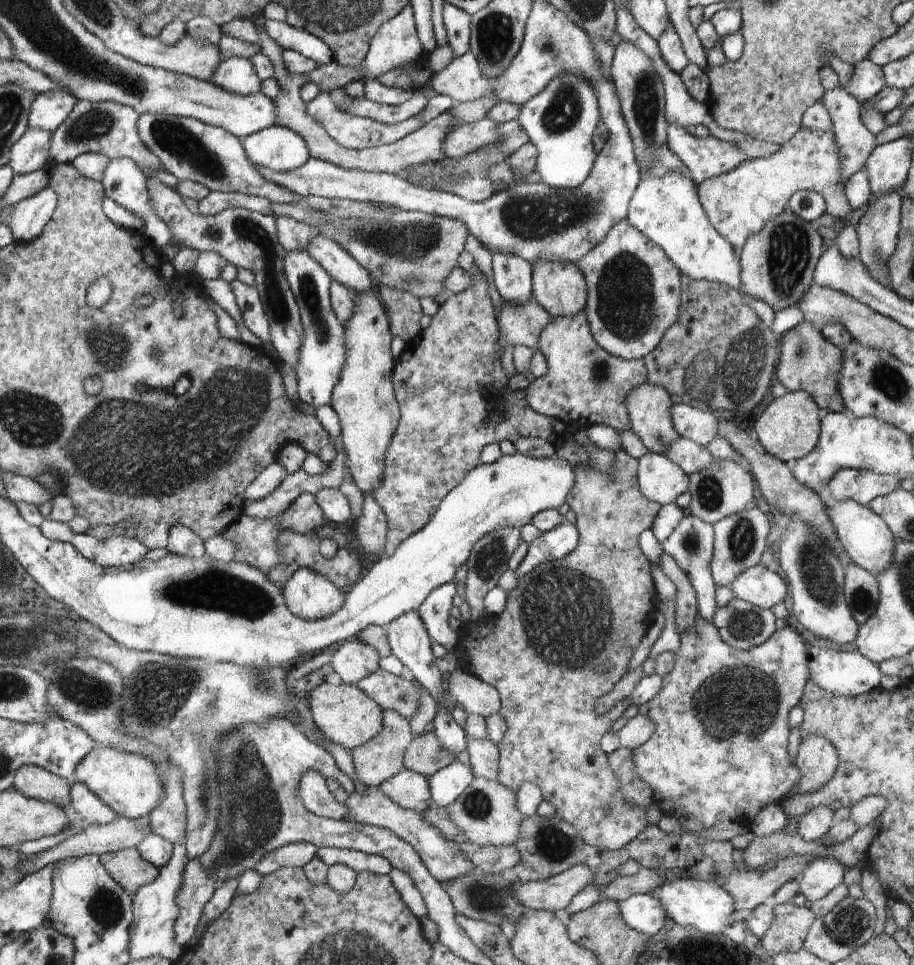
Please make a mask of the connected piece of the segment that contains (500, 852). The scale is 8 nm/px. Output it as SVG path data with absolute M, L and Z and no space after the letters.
M466 842L460 844L460 850L476 868L492 876L500 876L504 870L515 868L520 861L520 854L514 845L480 847Z

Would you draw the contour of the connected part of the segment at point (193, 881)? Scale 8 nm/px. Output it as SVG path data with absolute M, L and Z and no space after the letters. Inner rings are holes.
M189 860L182 876L183 886L175 899L178 906L178 918L174 922L174 938L178 946L184 948L190 940L204 906L212 899L216 890L214 878L198 864L198 860Z

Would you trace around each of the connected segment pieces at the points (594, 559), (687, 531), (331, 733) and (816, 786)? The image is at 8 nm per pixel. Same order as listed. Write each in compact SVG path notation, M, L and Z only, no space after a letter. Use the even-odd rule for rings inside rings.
M562 435L552 445L558 446L558 458L576 468L576 482L566 503L577 518L578 544L567 556L544 562L518 579L516 588L507 593L501 614L487 617L476 626L462 624L457 632L457 655L468 673L490 684L500 696L499 714L507 726L502 742L497 745L500 784L517 792L524 782L532 782L540 788L543 800L550 802L557 815L578 830L584 842L599 850L616 851L630 844L649 823L645 808L632 806L622 798L618 778L610 770L607 755L600 750L600 740L628 706L622 701L604 716L598 716L594 704L626 675L632 652L654 622L657 591L651 565L641 552L638 538L644 530L651 529L661 505L640 493L636 482L638 460L624 450L616 452L612 474L602 474L580 444Z
M686 516L676 526L676 530L672 535L661 544L663 552L671 556L680 569L690 580L690 584L696 591L696 600L698 601L698 614L700 618L704 618L706 622L712 622L716 608L718 608L715 600L716 586L712 579L711 562L714 556L714 540L715 531L712 525L704 522L696 516Z
M325 682L309 692L309 708L316 727L326 739L348 752L366 744L382 729L382 710L360 688L347 683L332 685Z
M820 734L806 736L798 746L795 759L796 768L800 770L800 780L784 796L784 800L790 800L798 794L810 794L820 790L834 777L838 762L836 748L832 742L828 742L828 738Z

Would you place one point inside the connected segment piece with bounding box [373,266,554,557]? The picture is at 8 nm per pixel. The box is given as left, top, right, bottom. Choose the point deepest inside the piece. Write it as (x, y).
(453, 395)

